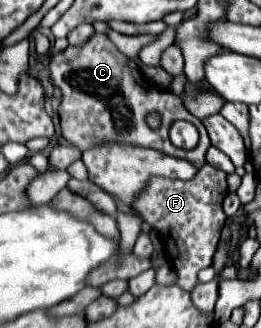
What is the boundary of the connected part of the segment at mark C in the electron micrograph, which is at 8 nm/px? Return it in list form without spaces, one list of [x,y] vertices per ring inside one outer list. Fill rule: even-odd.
[[[94,32],[84,44],[68,46],[64,52],[54,52],[50,56],[48,70],[52,86],[62,92],[62,102],[58,106],[62,136],[80,150],[88,150],[90,146],[96,146],[104,140],[114,140],[176,154],[178,158],[198,162],[198,168],[206,162],[204,156],[210,148],[210,138],[204,124],[186,110],[176,94],[154,86],[140,72],[128,68],[126,56],[106,38],[106,34]],[[152,110],[160,112],[162,116],[160,130],[150,130],[146,126],[146,114]],[[176,120],[188,120],[198,128],[200,142],[196,148],[182,150],[170,142],[168,130]]]

